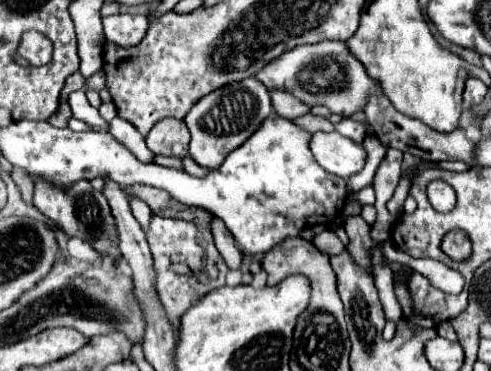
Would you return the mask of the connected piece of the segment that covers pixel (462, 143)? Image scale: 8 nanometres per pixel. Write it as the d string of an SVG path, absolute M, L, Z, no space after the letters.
M377 93L377 95L369 95L367 101L365 101L365 107L363 107L363 113L365 113L365 119L367 123L373 127L375 135L379 137L379 141L385 145L385 147L395 147L399 151L405 151L405 153L411 153L423 161L443 161L443 159L461 159L465 161L467 165L471 163L471 155L473 155L473 147L475 143L469 141L463 133L463 129L457 129L449 135L441 135L429 127L425 127L425 123L417 121L417 119L409 119L405 115L401 115L397 109L391 107L389 99L385 99L385 95Z

